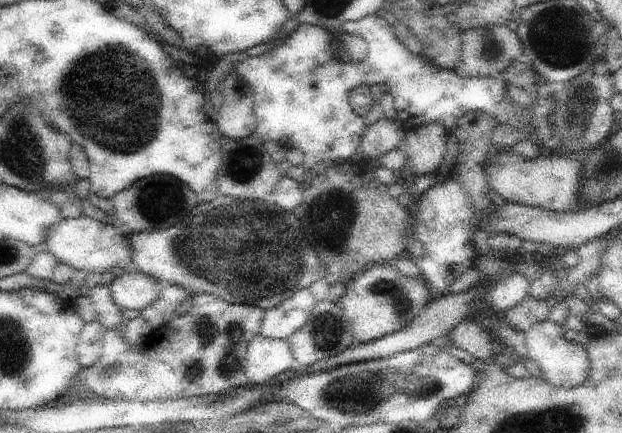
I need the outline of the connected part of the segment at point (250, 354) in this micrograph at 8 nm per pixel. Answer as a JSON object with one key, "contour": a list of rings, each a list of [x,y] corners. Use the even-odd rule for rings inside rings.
{"contour":[[[261,332],[250,341],[244,359],[244,370],[252,385],[270,382],[282,372],[298,366],[289,341],[265,337]]]}

